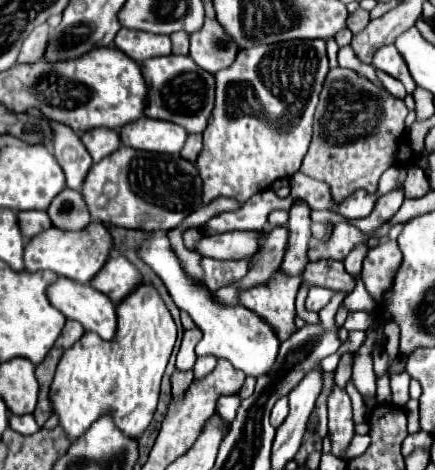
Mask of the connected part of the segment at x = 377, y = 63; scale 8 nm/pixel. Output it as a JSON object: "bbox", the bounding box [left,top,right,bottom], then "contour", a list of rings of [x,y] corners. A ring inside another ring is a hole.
{"bbox":[373,46,417,94],"contour":[[[381,46],[373,56],[373,66],[377,70],[383,70],[383,72],[391,74],[393,78],[401,80],[409,94],[415,90],[417,84],[411,80],[411,76],[409,76],[411,72],[407,72],[407,64],[405,64],[403,56],[399,56],[399,50],[395,46]]]}

